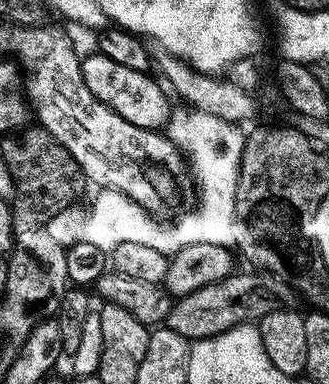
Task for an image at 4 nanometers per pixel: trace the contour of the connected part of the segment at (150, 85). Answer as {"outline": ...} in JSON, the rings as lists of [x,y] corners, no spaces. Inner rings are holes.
{"outline":[[[93,52],[82,59],[85,84],[101,104],[113,108],[117,116],[129,120],[129,124],[137,124],[137,128],[162,131],[173,115],[173,105],[167,99],[168,91],[154,82],[151,74],[133,72],[133,68],[124,68],[109,56]],[[167,93],[167,94],[166,94]]]}

